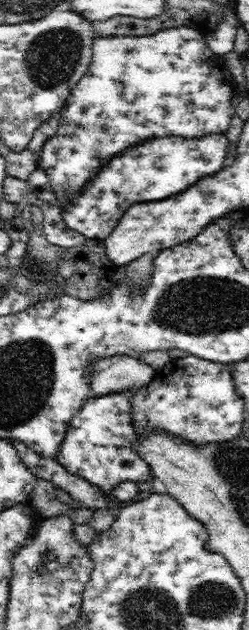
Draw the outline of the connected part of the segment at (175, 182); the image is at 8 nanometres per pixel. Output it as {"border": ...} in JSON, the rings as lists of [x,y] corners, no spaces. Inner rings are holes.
{"border":[[[210,134],[206,138],[154,138],[148,142],[140,142],[132,148],[128,148],[124,154],[116,154],[108,164],[104,164],[104,170],[96,174],[94,180],[82,189],[80,194],[74,196],[74,200],[62,208],[64,222],[73,230],[82,233],[86,239],[106,238],[118,226],[123,214],[136,202],[150,202],[171,198],[184,192],[188,186],[196,184],[200,178],[220,173],[226,166],[230,145],[226,134]]]}

